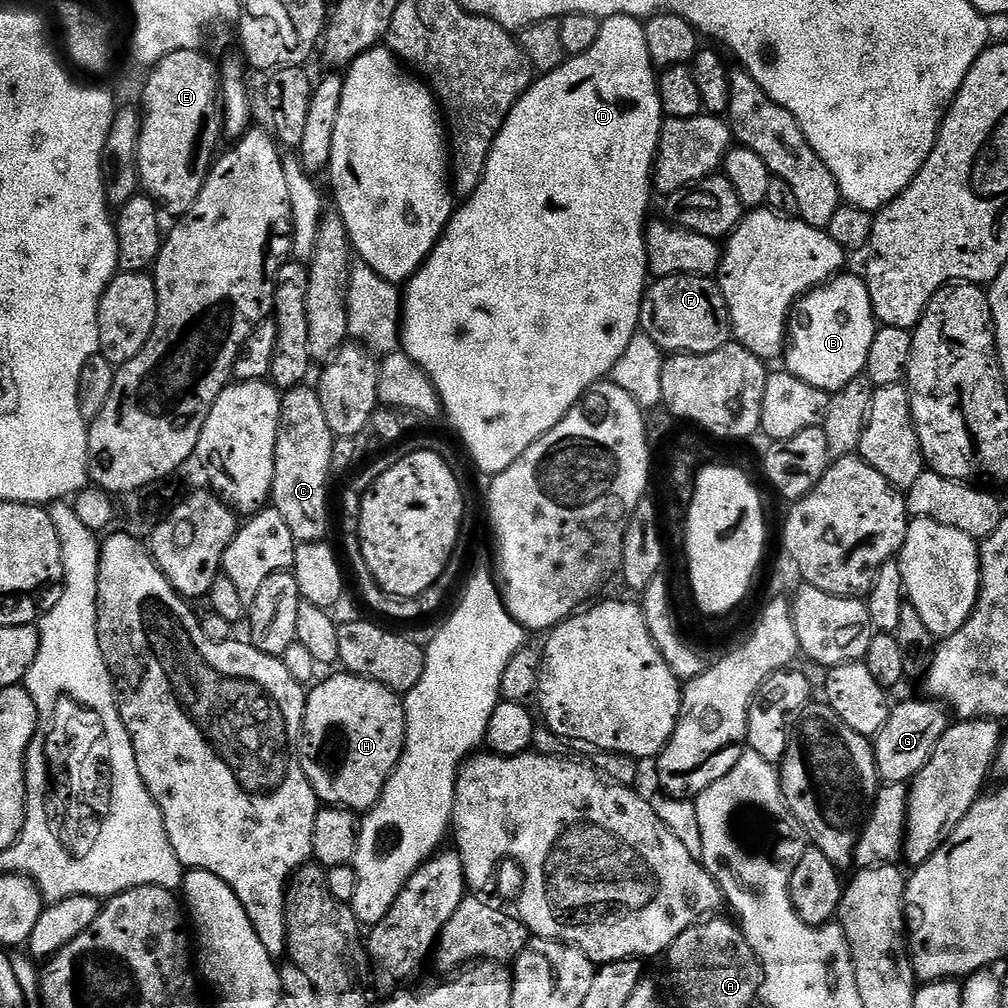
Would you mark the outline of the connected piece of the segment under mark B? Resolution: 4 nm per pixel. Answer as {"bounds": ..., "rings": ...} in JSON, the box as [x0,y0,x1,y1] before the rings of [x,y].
{"bounds":[782,275,878,394],"rings":[[[844,275],[833,276],[797,300],[788,317],[786,351],[782,356],[788,363],[785,364],[787,371],[829,394],[865,375],[870,342],[874,342],[878,331],[867,283],[861,277],[859,280],[856,276]]]}

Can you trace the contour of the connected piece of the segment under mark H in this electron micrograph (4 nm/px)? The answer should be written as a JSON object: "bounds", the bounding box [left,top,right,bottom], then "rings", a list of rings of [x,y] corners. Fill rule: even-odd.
{"bounds":[298,674,404,814],"rings":[[[351,674],[339,675],[329,680],[321,679],[307,693],[304,729],[300,732],[298,745],[300,765],[321,805],[349,808],[351,812],[364,814],[380,801],[382,790],[404,753],[404,706],[397,693],[378,682]]]}

